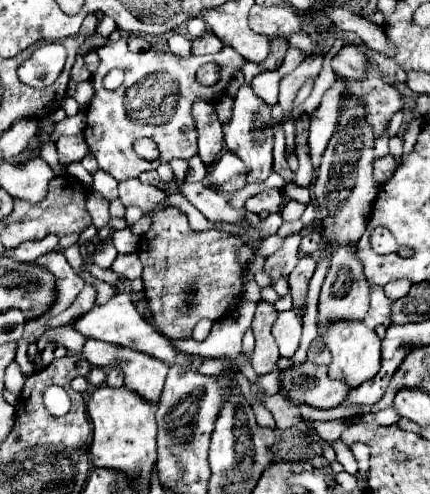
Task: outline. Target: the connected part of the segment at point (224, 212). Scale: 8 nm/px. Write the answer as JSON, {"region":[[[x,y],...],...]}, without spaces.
{"region":[[[185,181],[181,187],[181,195],[197,207],[209,221],[225,221],[225,223],[245,223],[245,211],[231,209],[227,205],[227,197],[223,193],[213,191],[205,183],[189,183]]]}

